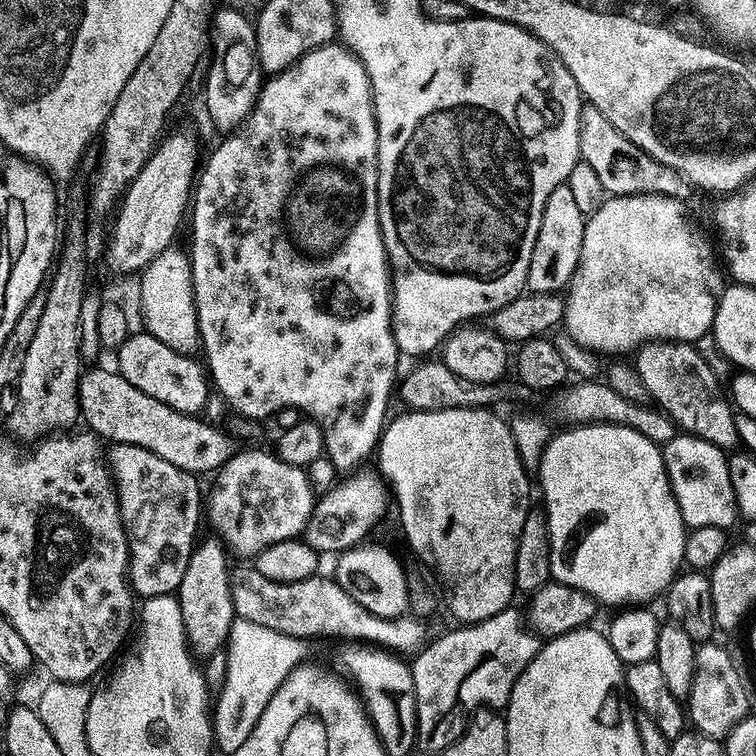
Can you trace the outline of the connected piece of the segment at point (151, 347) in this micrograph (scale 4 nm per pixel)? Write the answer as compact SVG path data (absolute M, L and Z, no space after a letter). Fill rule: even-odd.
M136 332L131 333L117 349L116 355L118 355L119 365L117 367L121 376L126 378L132 386L138 387L138 390L142 390L148 396L164 402L164 404L180 413L190 415L203 413L202 410L208 402L208 396L212 394L212 386L207 371L199 359L196 361L194 360L196 359L195 357L187 353L173 350L149 332L142 332L142 334L136 334Z

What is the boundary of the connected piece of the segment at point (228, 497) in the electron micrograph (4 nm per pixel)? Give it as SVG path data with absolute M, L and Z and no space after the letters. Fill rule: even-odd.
M237 451L215 473L216 485L212 497L207 497L206 512L224 531L222 540L234 553L255 558L266 546L274 542L295 540L312 523L312 512L317 497L312 491L305 469L292 466L271 451Z

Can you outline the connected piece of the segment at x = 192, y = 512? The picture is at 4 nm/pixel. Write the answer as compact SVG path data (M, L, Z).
M117 444L111 450L116 453L115 461L124 485L124 512L128 512L126 524L130 537L130 575L140 580L140 584L148 584L148 597L175 593L185 577L187 564L198 540L196 527L200 524L200 512L202 516L200 484L196 481L199 479L142 446Z

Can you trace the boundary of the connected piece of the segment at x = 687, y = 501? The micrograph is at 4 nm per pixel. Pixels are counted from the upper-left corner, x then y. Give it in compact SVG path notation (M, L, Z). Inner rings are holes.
M678 434L663 445L663 463L671 486L672 497L678 502L685 525L689 529L698 526L718 526L732 530L741 519L734 498L734 486L730 486L730 470L725 449L714 446L697 436Z

